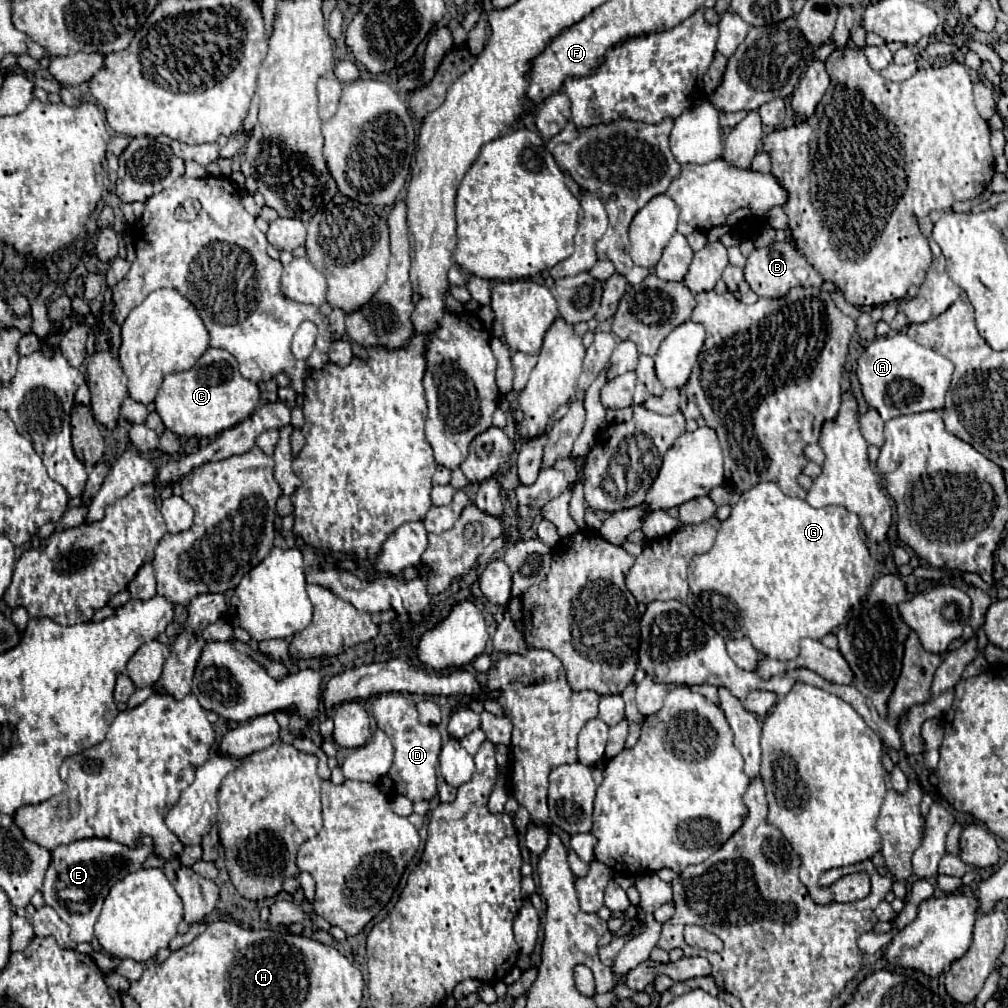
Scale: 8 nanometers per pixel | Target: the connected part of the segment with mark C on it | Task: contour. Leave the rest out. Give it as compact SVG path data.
M210 347L192 369L166 375L154 403L156 413L172 433L202 439L214 437L250 417L260 399L276 401L276 395L260 393L256 383L240 375L238 361L228 351Z

